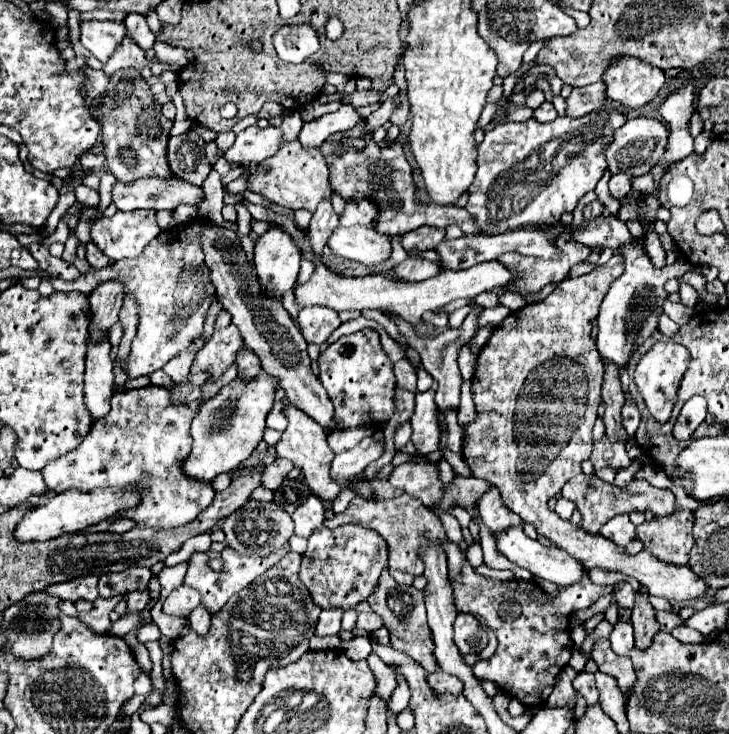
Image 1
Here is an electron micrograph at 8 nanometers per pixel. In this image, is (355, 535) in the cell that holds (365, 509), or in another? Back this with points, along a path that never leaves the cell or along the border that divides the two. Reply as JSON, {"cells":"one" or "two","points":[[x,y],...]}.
{"cells":"two","points":[[324,527],[333,529],[342,525],[356,524],[370,528],[372,531],[377,531],[387,541],[390,550],[388,569]]}

